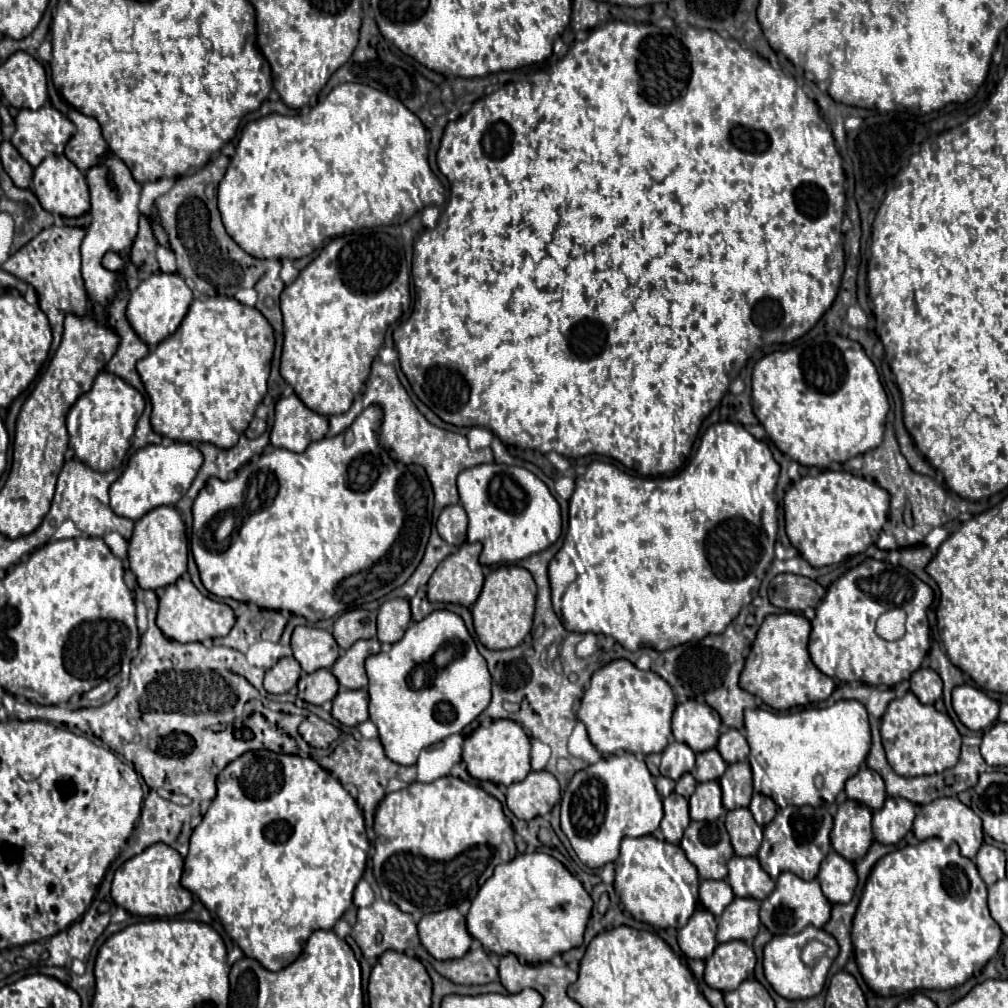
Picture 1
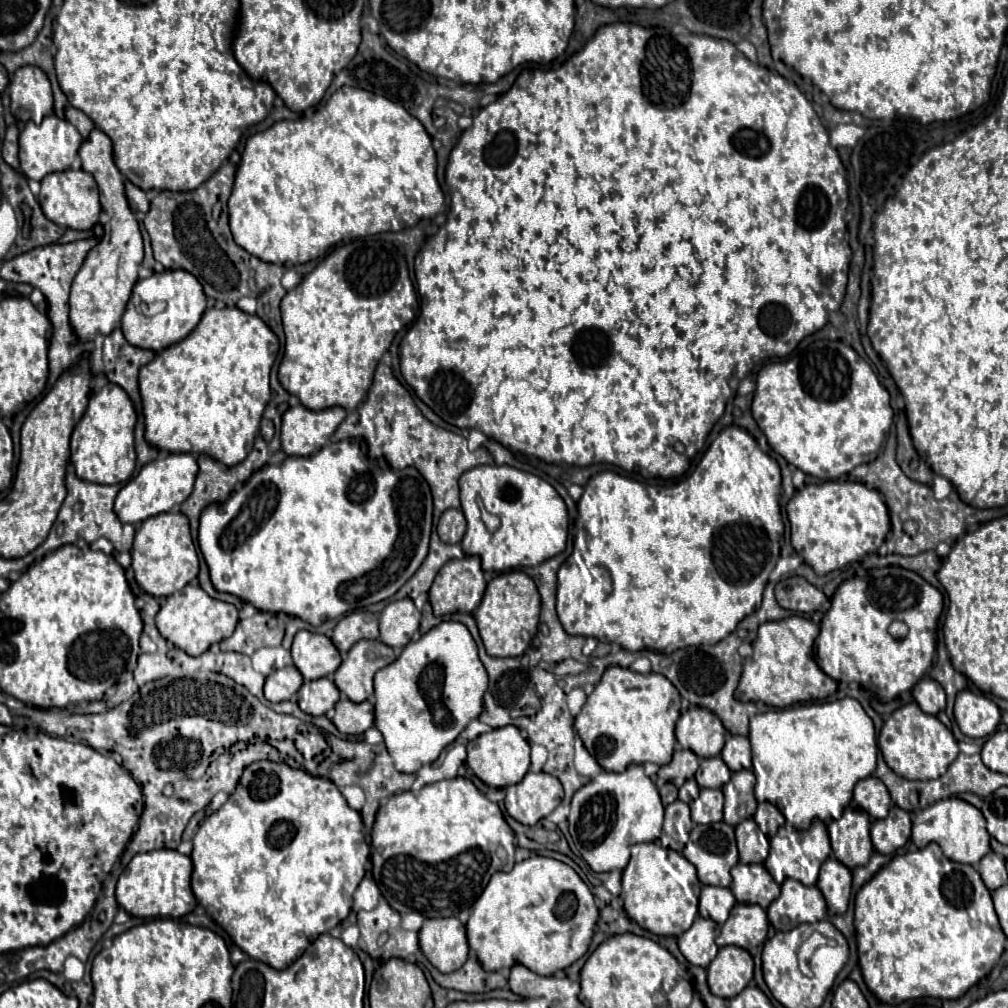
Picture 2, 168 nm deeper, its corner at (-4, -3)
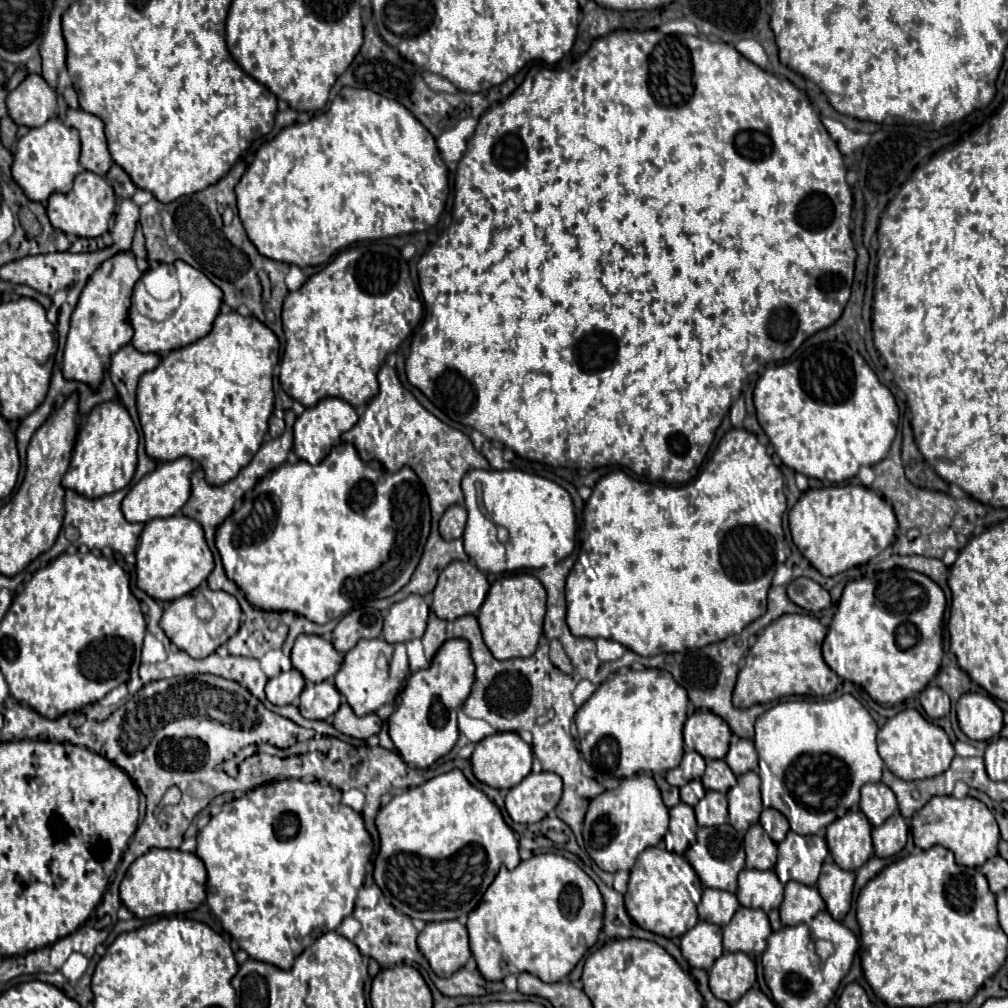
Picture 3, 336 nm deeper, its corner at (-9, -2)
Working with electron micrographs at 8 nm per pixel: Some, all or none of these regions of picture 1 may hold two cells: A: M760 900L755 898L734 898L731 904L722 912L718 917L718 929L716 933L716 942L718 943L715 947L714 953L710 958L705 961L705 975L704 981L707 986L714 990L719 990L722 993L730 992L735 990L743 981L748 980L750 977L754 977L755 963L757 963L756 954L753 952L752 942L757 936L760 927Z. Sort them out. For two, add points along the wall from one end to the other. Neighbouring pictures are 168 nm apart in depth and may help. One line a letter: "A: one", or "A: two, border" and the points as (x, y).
A: two, border (718, 943), (729, 940), (741, 940), (750, 944)

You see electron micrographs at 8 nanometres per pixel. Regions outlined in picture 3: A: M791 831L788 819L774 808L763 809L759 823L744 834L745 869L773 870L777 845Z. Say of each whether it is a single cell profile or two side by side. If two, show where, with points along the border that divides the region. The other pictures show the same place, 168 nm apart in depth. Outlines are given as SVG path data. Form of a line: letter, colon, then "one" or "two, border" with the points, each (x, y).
A: two, border (759, 822), (759, 825), (777, 844)

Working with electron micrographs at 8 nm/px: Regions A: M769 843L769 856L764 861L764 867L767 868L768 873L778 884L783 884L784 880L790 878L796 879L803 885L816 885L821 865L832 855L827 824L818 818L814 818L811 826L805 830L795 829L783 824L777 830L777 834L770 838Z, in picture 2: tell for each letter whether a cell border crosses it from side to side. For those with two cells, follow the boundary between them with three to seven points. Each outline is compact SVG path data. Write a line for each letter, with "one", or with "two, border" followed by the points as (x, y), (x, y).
A: one

